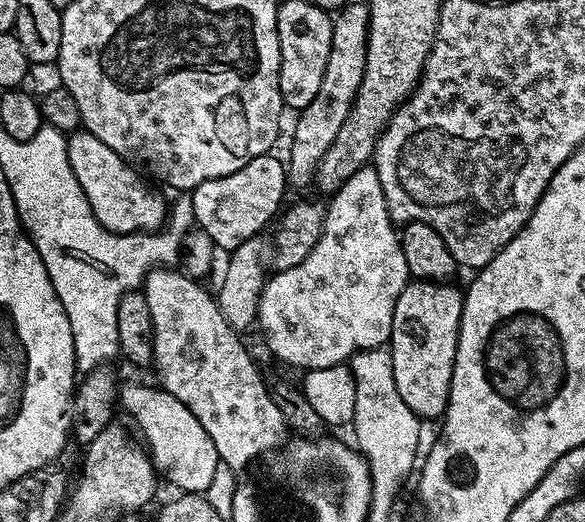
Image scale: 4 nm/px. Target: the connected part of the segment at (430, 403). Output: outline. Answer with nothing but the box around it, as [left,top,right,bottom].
[390,279,464,422]

